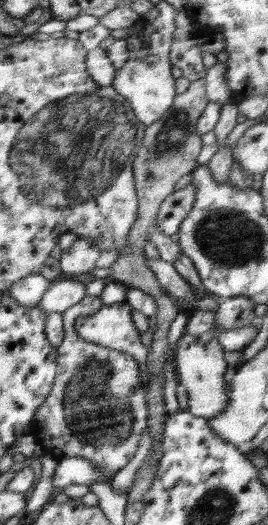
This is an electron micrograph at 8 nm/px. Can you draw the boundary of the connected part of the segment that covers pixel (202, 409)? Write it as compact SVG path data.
M209 330L193 336L185 332L175 348L175 370L178 380L188 392L187 412L196 417L212 419L226 409L229 401L229 392L224 376L227 372L227 364L224 361L224 349L219 340Z

